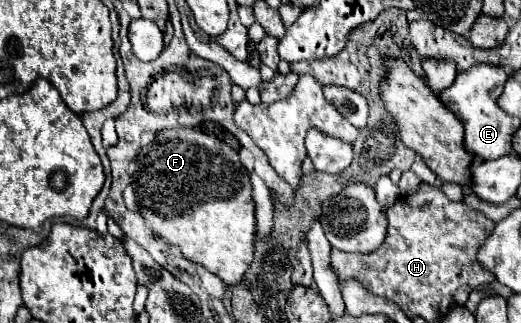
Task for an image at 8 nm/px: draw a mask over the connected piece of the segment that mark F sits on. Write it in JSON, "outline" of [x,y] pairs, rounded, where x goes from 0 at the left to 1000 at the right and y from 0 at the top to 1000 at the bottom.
{"outline":[[[315,399],[311,412],[299,418],[299,430],[269,467],[265,480],[265,498],[261,498],[261,529],[253,542],[253,567],[257,567],[257,591],[261,591],[261,610],[265,610],[265,641],[269,641],[269,659],[273,672],[280,678],[280,690],[315,740],[322,746],[326,759],[338,759],[349,771],[349,789],[388,827],[395,827],[403,845],[418,851],[430,876],[438,882],[457,882],[464,851],[472,845],[472,833],[480,827],[484,814],[484,796],[488,796],[488,740],[491,740],[491,678],[488,678],[488,653],[491,653],[491,628],[484,616],[484,567],[480,567],[480,536],[476,523],[461,505],[457,492],[457,474],[438,455],[430,437],[422,437],[415,418],[403,418],[403,412],[392,412],[384,399]]]}

